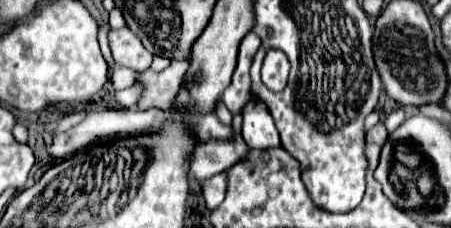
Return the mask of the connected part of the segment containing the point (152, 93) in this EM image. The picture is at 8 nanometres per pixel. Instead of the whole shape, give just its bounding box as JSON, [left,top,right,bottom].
[140,60,188,110]

